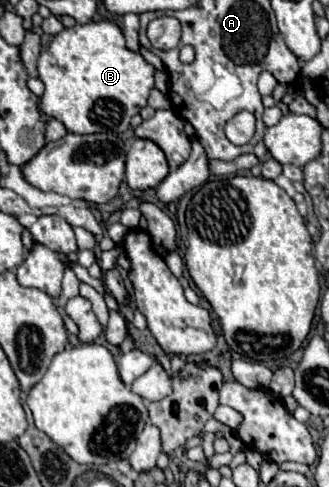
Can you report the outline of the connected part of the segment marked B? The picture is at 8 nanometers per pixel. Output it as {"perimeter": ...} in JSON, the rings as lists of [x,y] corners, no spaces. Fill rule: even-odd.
{"perimeter":[[[86,22],[62,30],[38,58],[38,74],[46,86],[40,98],[44,114],[64,122],[74,134],[124,132],[130,118],[138,114],[154,88],[156,68],[136,50],[126,48],[122,30],[110,22]]]}

